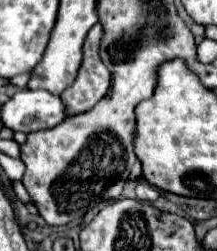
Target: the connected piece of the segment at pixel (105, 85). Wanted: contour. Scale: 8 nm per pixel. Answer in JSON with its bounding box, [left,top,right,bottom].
[62,24,110,114]

